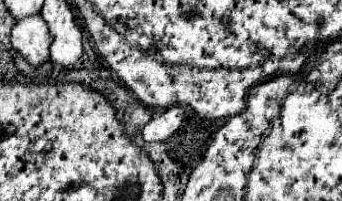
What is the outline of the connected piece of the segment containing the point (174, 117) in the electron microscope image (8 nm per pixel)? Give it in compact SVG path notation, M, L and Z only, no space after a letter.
M172 106L164 110L162 114L156 114L142 130L142 136L146 142L158 142L170 138L182 124L184 120L184 110L182 106Z

